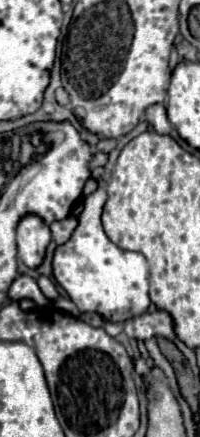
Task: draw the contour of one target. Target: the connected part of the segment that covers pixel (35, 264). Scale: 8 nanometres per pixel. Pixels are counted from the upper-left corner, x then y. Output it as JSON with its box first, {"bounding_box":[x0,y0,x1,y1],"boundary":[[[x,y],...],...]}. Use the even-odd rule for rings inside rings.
{"bounding_box":[17,216,51,268],"boundary":[[[25,216],[17,226],[19,258],[29,268],[39,268],[45,258],[45,250],[51,242],[49,226],[37,216]]]}

